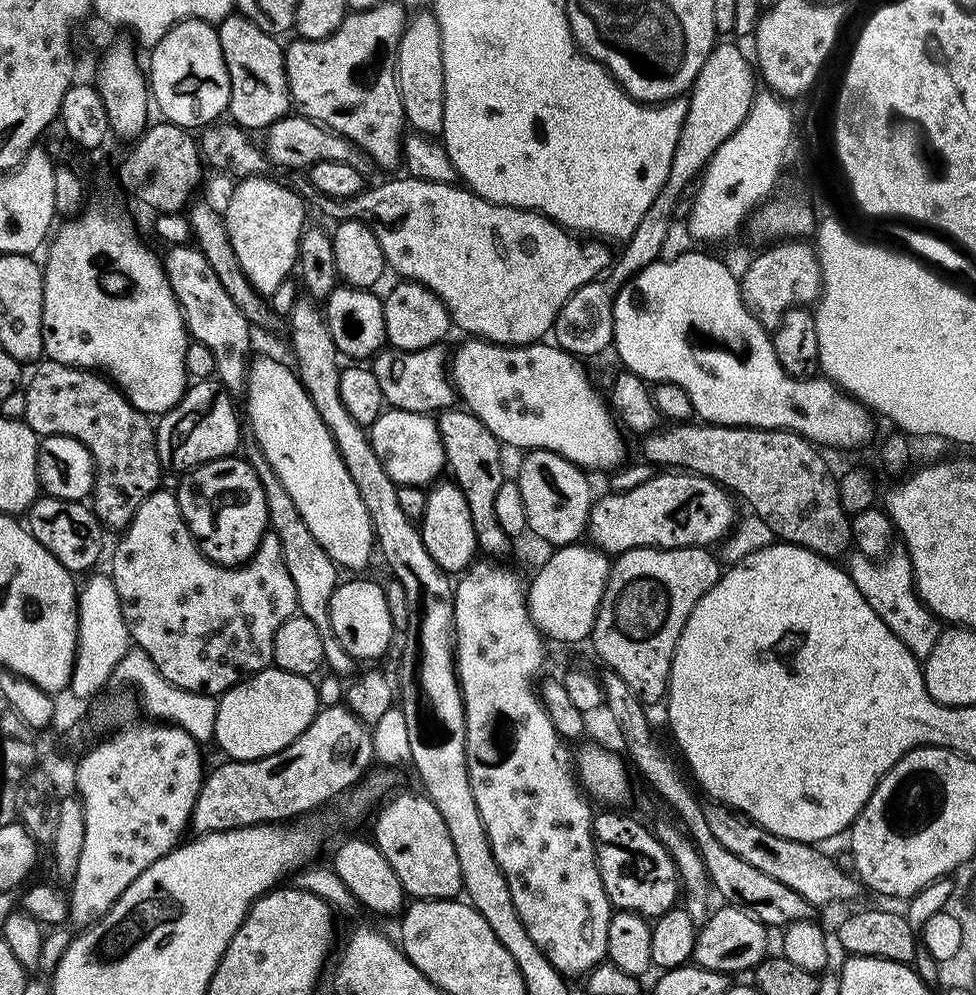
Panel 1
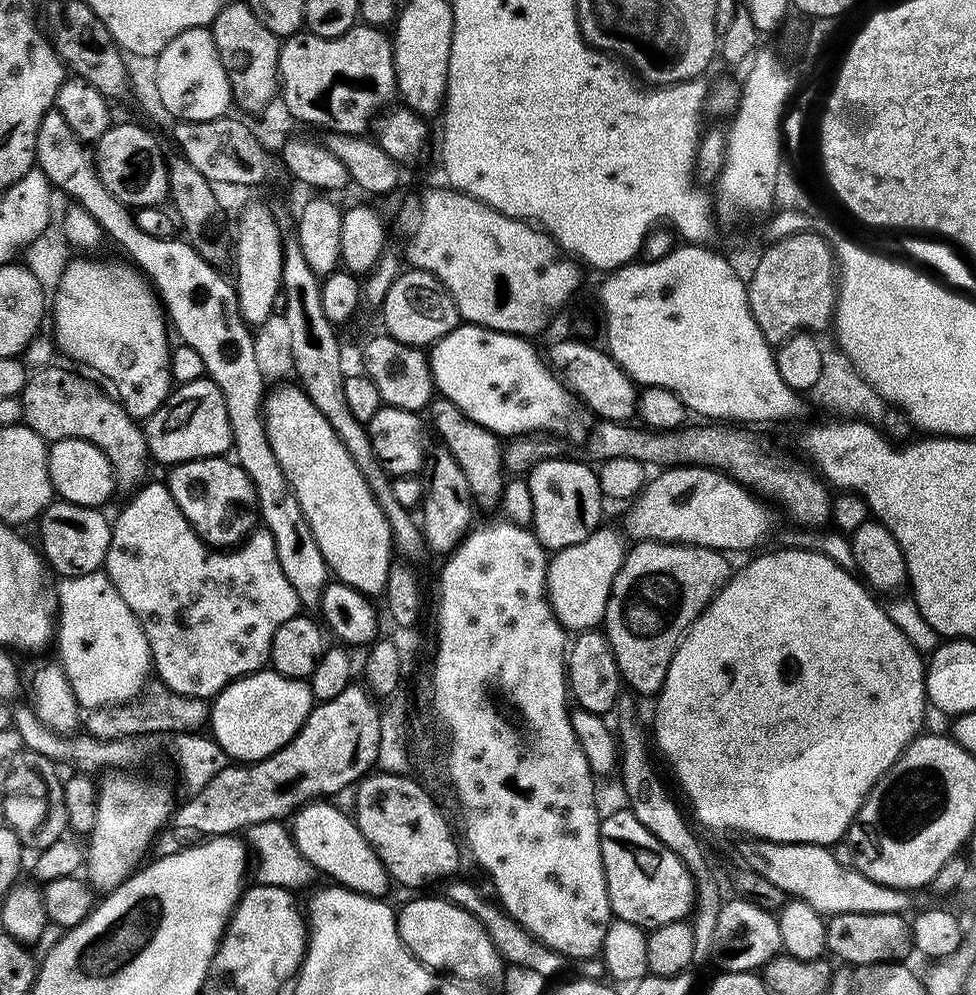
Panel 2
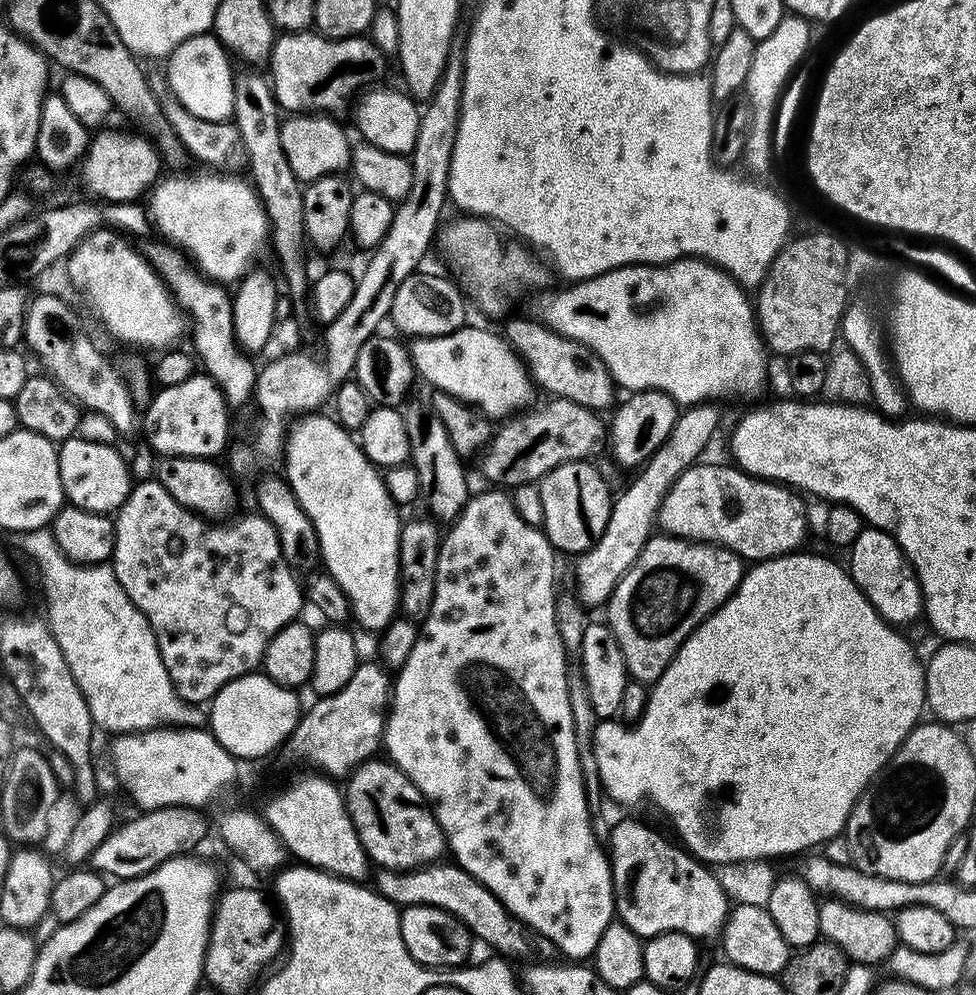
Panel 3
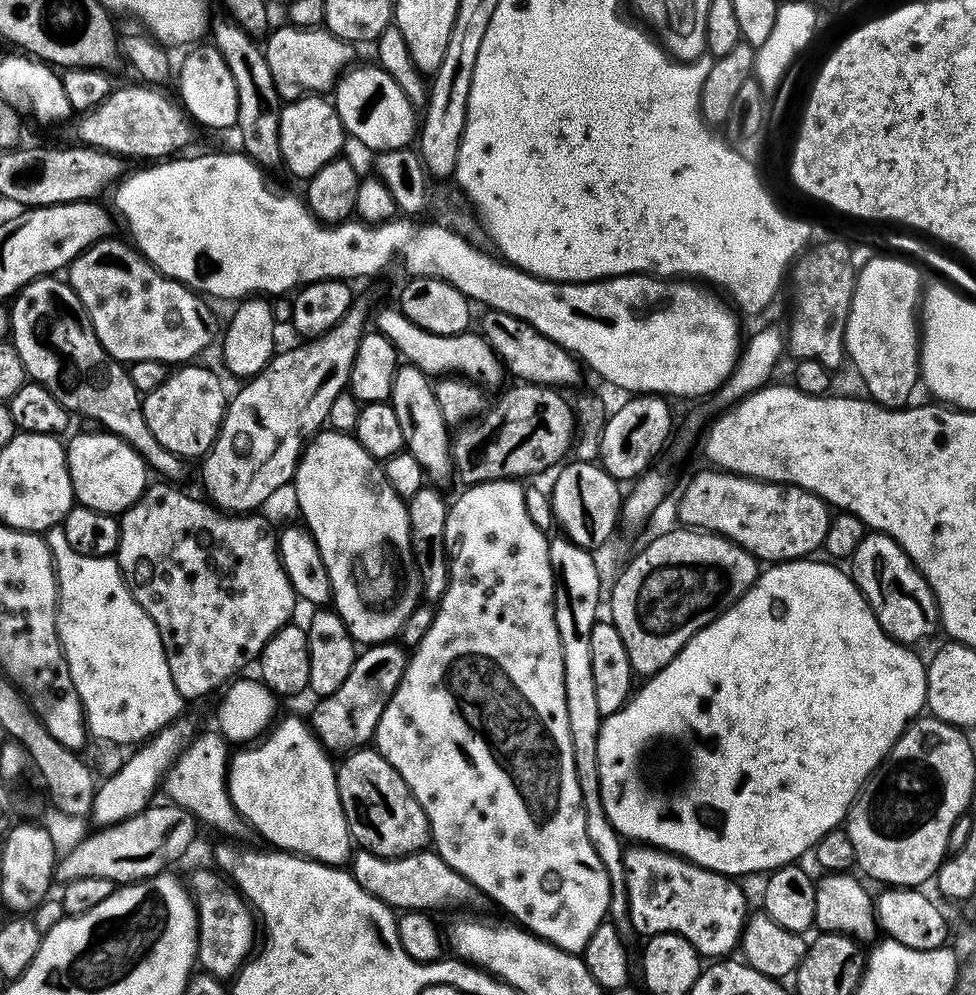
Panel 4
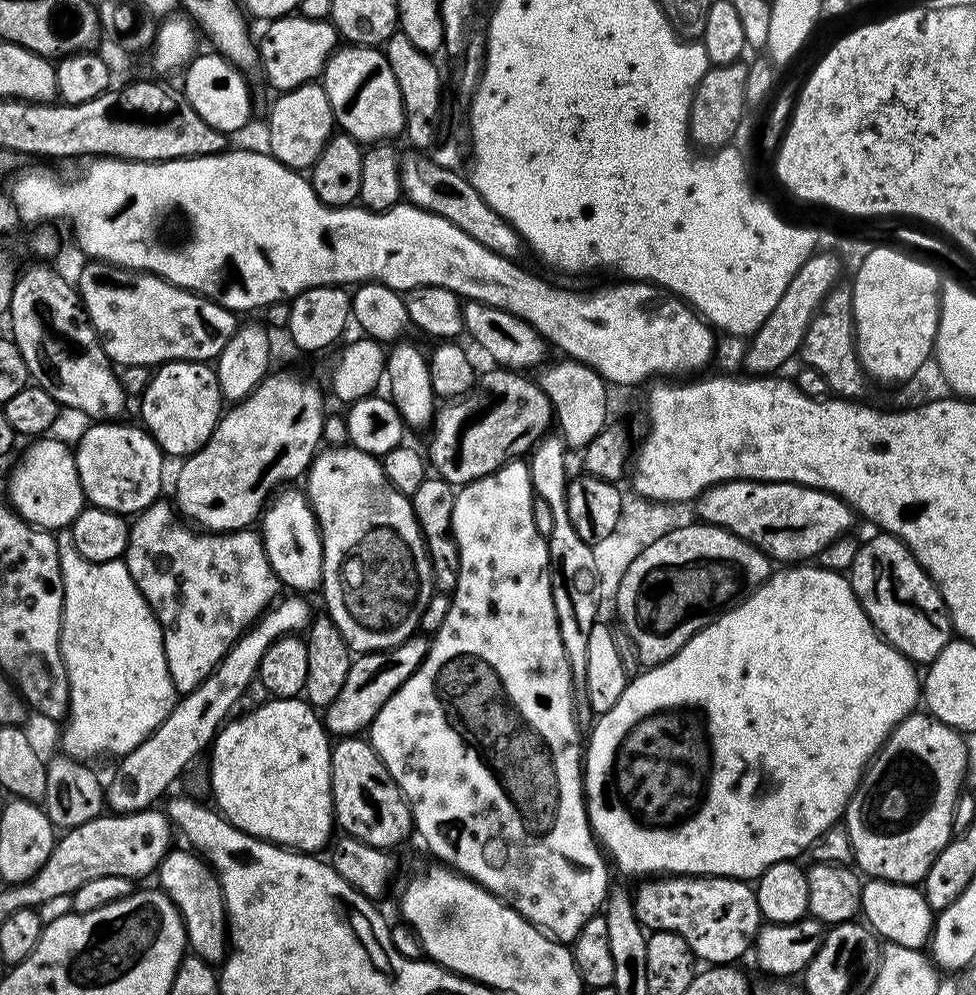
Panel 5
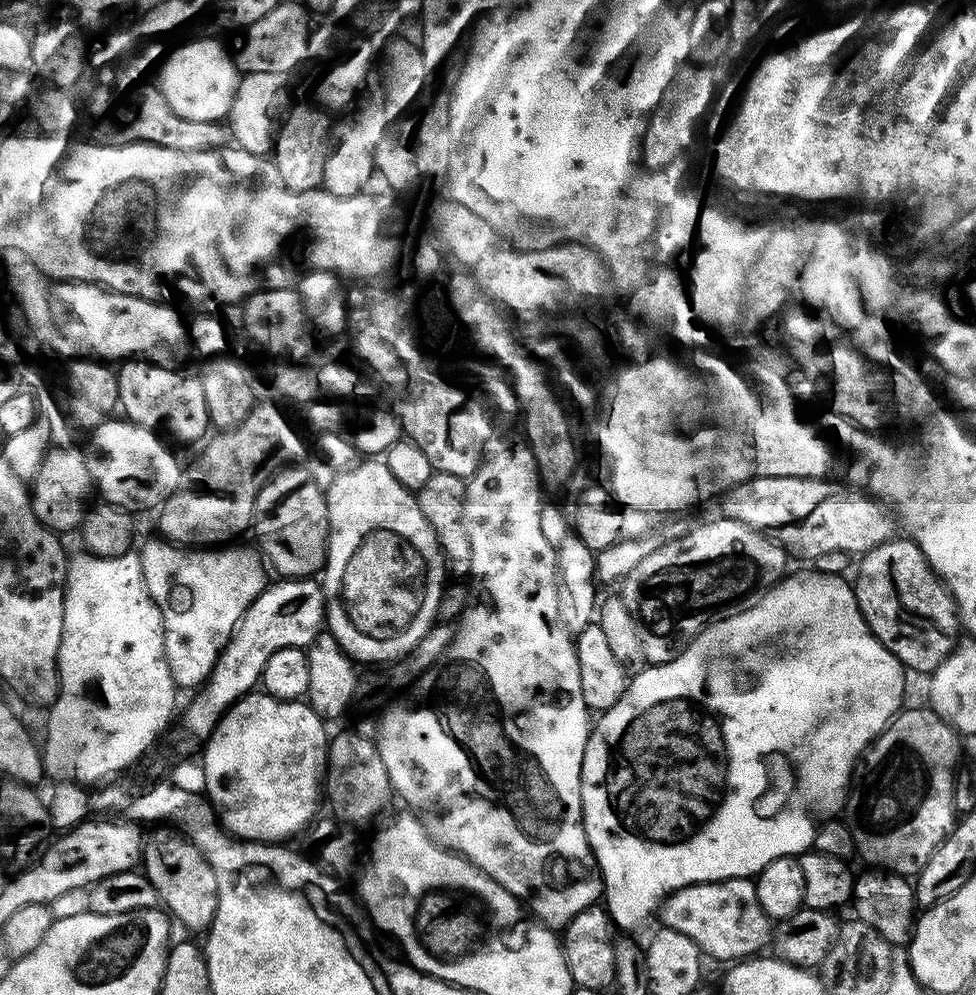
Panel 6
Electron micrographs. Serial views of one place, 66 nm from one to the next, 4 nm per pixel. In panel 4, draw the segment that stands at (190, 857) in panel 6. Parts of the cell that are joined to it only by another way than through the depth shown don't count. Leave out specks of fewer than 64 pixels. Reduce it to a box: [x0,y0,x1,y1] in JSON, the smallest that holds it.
[190,868,258,978]

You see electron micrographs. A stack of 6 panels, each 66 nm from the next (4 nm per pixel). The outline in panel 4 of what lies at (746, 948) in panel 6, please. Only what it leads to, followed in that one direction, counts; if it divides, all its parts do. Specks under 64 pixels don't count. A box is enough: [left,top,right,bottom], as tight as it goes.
[623,842,750,958]

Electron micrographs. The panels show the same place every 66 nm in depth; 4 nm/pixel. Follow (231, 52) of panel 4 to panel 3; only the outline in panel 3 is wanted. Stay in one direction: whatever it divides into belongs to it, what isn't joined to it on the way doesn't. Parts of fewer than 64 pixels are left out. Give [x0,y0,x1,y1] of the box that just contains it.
[233,69,310,297]

